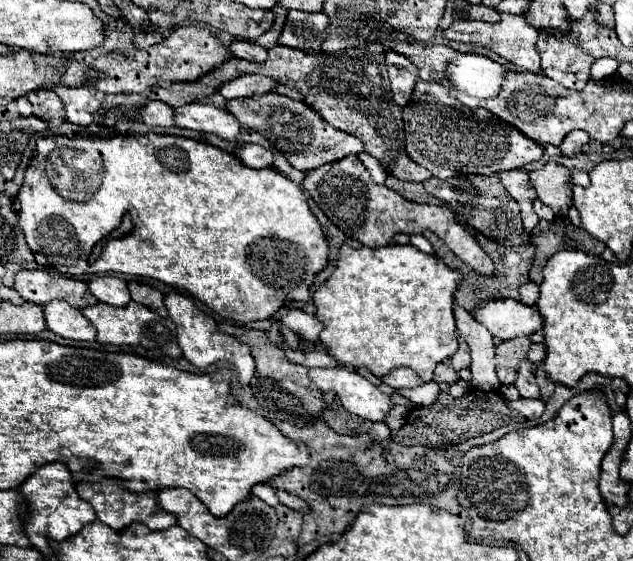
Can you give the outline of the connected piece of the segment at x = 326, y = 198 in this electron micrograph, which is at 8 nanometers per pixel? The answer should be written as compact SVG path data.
M346 156L338 162L330 162L316 170L310 170L302 182L302 188L322 208L322 212L330 218L330 222L334 222L348 238L354 238L364 246L370 248L386 246L398 232L410 236L410 234L422 234L424 230L432 230L472 270L476 270L478 274L494 272L494 264L488 258L488 254L478 246L478 242L470 236L470 232L456 222L448 206L407 202L406 199L400 198L398 192L382 184L374 184L370 172L356 156Z

